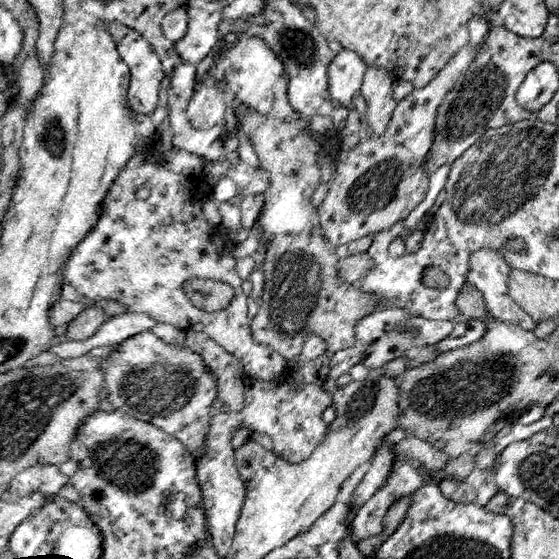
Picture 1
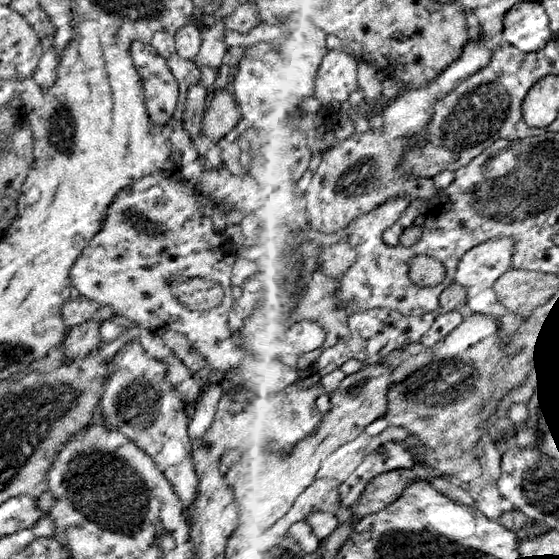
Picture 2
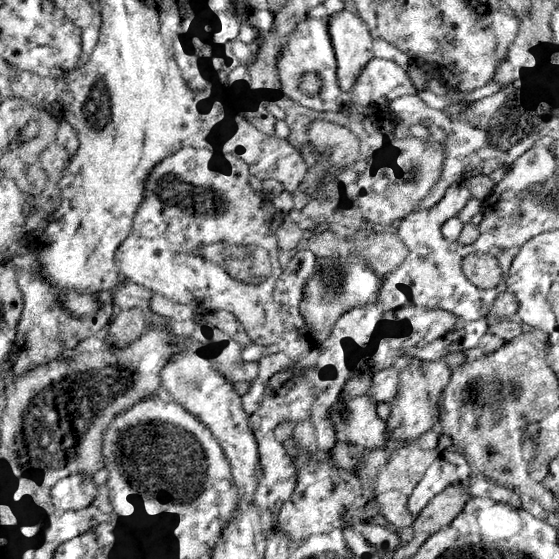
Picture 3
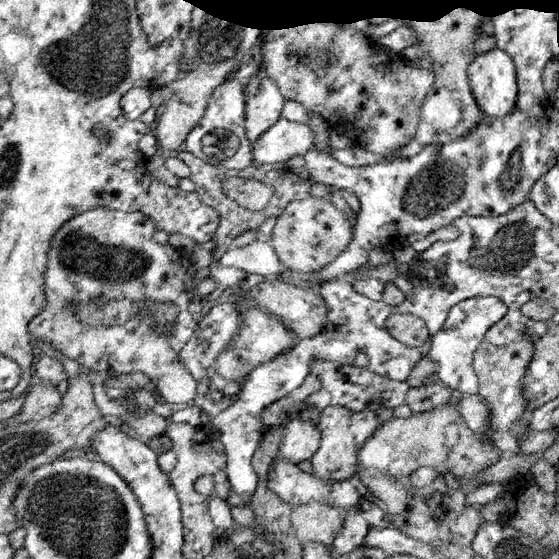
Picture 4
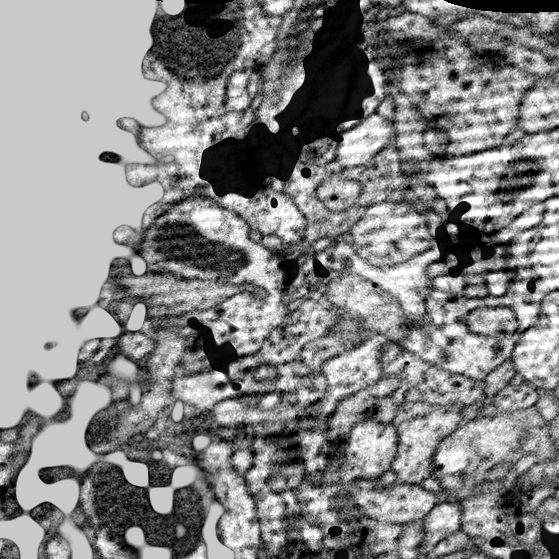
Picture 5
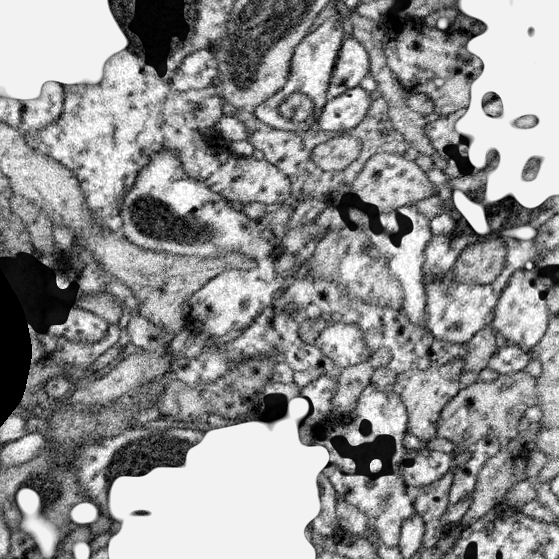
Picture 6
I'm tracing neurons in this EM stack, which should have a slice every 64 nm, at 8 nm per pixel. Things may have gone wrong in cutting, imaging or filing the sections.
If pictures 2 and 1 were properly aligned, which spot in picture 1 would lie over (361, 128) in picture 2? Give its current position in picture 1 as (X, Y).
(371, 138)

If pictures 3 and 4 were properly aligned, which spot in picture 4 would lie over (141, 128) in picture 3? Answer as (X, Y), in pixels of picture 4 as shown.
(51, 194)

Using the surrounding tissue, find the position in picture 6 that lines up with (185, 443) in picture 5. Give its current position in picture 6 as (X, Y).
(196, 419)

